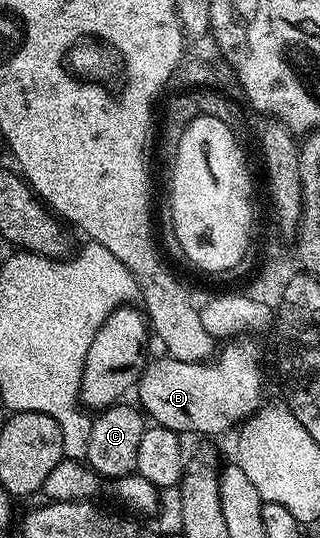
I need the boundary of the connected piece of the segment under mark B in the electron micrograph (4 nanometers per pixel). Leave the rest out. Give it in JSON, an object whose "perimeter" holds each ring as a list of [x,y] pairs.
{"perimeter":[[[250,338],[231,339],[227,343],[230,345],[209,362],[151,359],[136,385],[137,403],[157,427],[179,434],[199,432],[202,436],[218,436],[233,424],[241,425],[258,411],[258,387],[262,384],[258,348],[246,339]]]}

